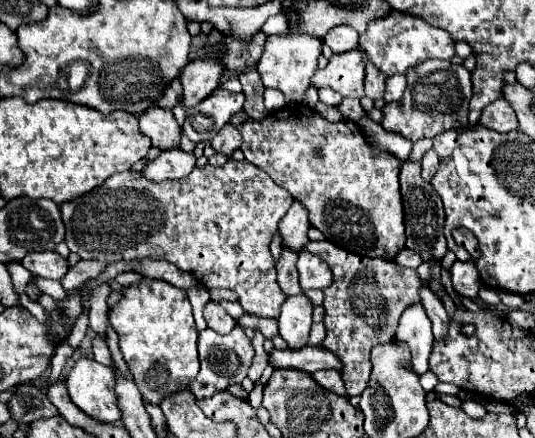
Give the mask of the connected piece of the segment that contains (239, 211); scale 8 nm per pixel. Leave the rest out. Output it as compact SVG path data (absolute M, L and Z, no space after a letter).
M229 160L221 168L209 164L205 164L203 168L195 168L183 180L153 182L149 178L143 178L143 174L135 170L113 174L85 196L61 204L61 216L67 228L65 244L71 252L79 254L81 260L99 260L105 264L143 258L167 260L179 270L191 272L209 290L235 290L247 314L279 318L283 290L277 282L275 258L269 250L269 244L273 232L277 232L279 220L285 216L291 204L293 196L285 188L277 186L263 170L245 160Z

